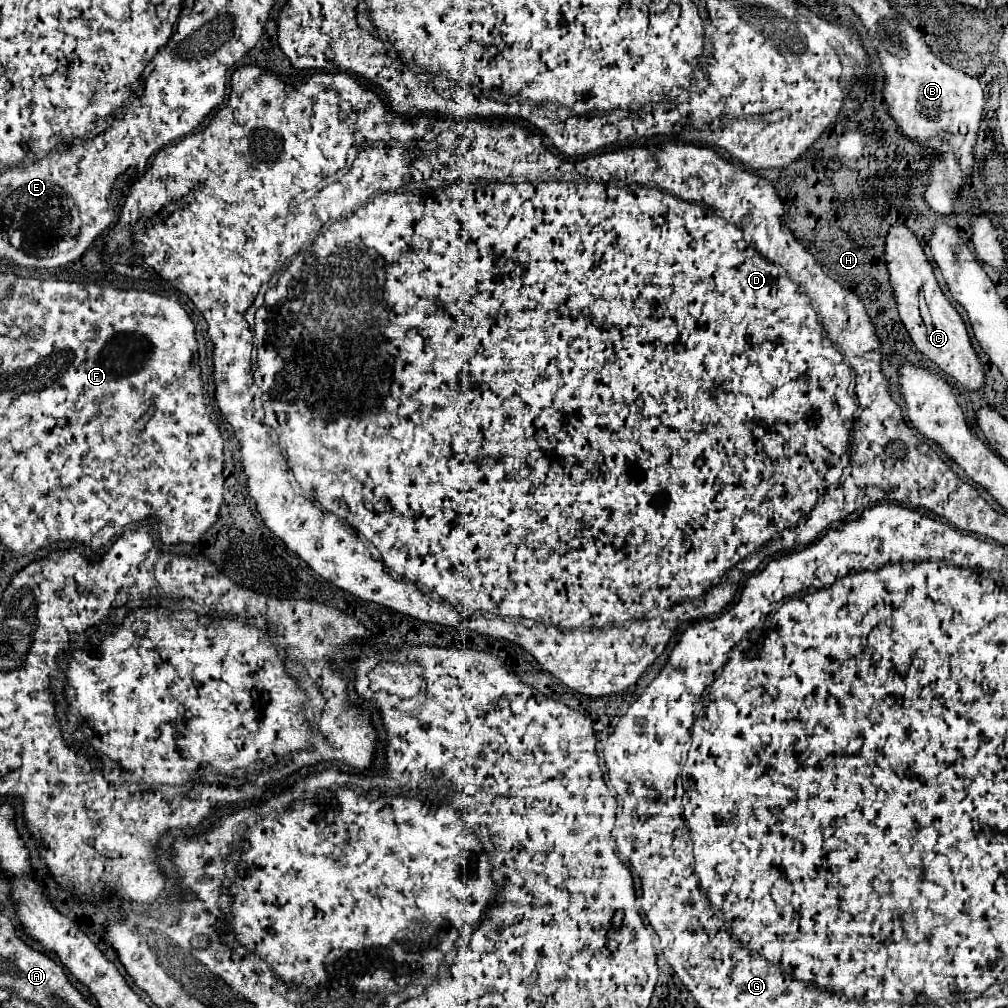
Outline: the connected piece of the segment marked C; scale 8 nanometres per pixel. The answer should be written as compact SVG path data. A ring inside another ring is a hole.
M893 225L885 237L885 263L889 271L889 285L897 303L899 317L913 339L915 347L933 363L939 365L947 375L963 383L967 389L979 389L985 385L983 365L973 351L967 327L959 317L957 309L943 295L929 259L923 253L923 245L911 229L905 225Z

